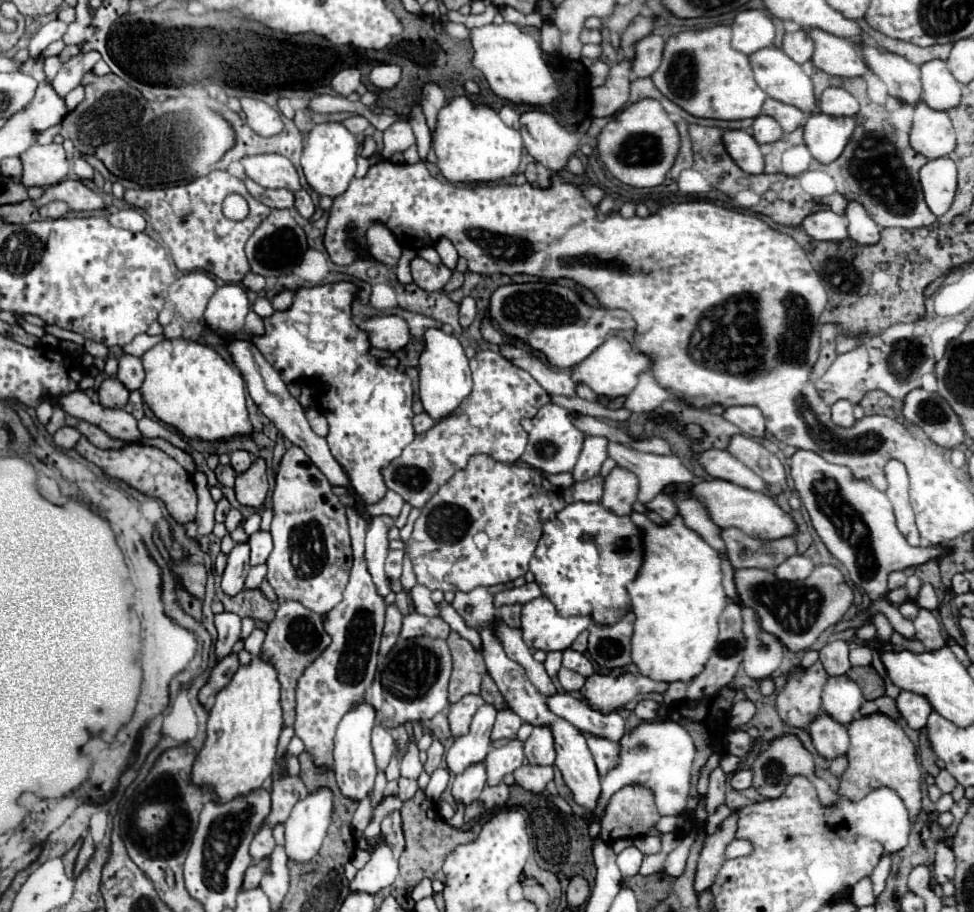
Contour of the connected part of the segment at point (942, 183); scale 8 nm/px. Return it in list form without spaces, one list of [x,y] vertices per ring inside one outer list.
[[[940,157],[934,161],[928,161],[920,169],[920,183],[924,191],[924,199],[928,209],[936,215],[942,217],[956,193],[956,165],[950,157]]]

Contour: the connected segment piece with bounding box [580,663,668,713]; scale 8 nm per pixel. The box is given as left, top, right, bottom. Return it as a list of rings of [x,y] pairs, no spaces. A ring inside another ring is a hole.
[[[630,663],[622,671],[612,671],[606,675],[600,675],[600,673],[590,675],[586,679],[586,685],[580,691],[594,709],[608,713],[608,711],[624,707],[636,695],[664,693],[666,689],[668,689],[668,683],[660,683],[650,677],[642,677],[642,673],[638,673],[636,665]]]

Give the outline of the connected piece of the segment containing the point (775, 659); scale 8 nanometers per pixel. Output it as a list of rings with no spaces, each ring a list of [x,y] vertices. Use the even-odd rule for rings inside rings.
[[[742,605],[742,619],[744,619],[744,661],[742,667],[748,677],[752,679],[766,679],[770,677],[782,661],[782,643],[772,633],[766,633],[758,621],[758,613],[754,609],[746,609]]]

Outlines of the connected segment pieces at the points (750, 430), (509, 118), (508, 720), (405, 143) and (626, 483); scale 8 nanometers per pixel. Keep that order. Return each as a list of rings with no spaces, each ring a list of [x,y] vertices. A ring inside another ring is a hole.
[[[742,405],[728,407],[722,417],[726,421],[734,423],[736,427],[740,427],[744,435],[764,437],[764,433],[766,433],[766,421],[758,407],[742,407]]]
[[[504,105],[504,107],[500,109],[500,117],[502,117],[502,121],[506,121],[506,125],[518,129],[518,113],[514,111],[512,105]]]
[[[504,705],[498,711],[498,717],[492,729],[492,739],[512,739],[518,733],[520,725],[522,725],[522,719],[508,705]]]
[[[398,119],[396,123],[392,123],[384,131],[382,139],[384,139],[384,151],[382,151],[384,159],[388,159],[396,151],[406,151],[410,145],[414,145],[412,129],[410,129],[408,121],[402,121],[402,119]]]
[[[614,467],[612,473],[606,477],[604,497],[600,503],[612,513],[618,513],[622,517],[632,513],[632,503],[636,501],[636,495],[638,495],[638,479],[634,477],[634,473],[622,467]]]

